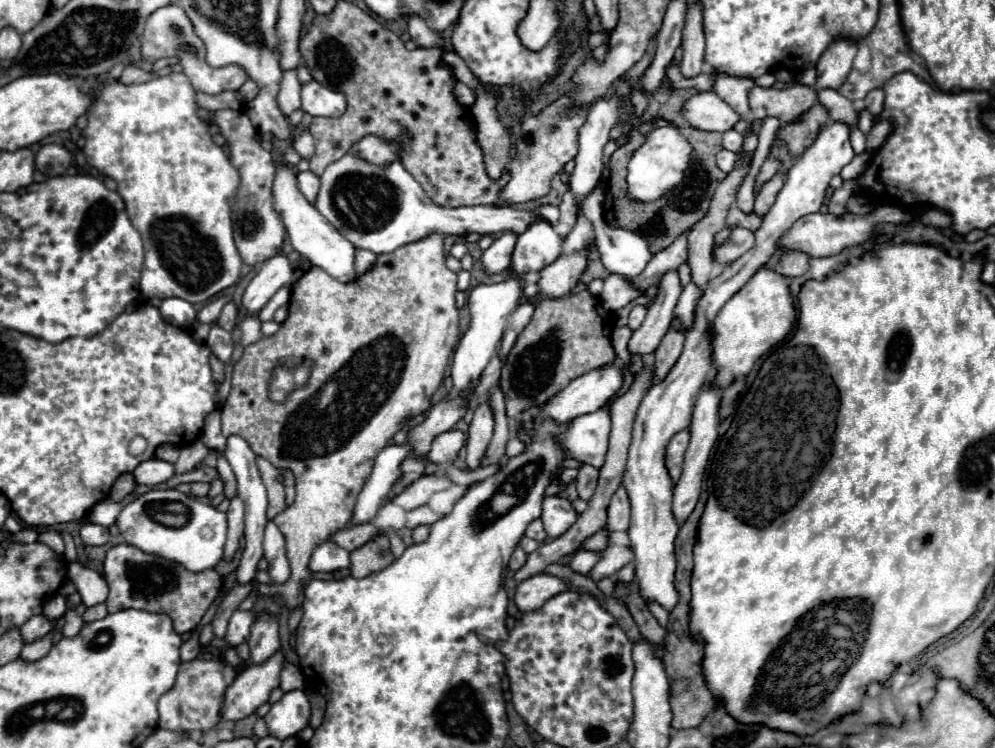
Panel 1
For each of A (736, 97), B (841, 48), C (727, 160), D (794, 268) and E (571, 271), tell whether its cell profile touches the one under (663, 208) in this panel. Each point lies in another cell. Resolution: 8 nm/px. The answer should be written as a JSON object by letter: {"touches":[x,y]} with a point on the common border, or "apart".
{"A":"apart","B":"apart","C":{"touches":[716,163]},"D":"apart","E":"apart"}

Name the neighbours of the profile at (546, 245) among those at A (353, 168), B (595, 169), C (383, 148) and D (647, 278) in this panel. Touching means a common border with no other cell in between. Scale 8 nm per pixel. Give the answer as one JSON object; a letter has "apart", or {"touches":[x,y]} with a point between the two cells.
{"A":{"touches":[535,221]},"B":"apart","C":"apart","D":"apart"}

